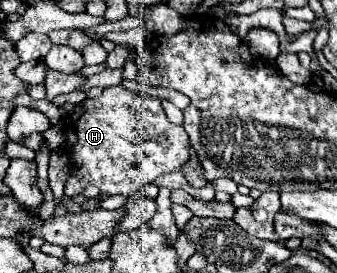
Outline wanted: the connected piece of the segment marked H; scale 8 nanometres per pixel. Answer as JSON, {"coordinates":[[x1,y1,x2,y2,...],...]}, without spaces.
{"coordinates":[[122,85,104,89,104,93,102,93,98,99,84,99,82,103,78,103,78,105,76,105,76,115,72,115,70,121,72,121,72,127,66,131,66,155,70,157,70,177,68,177,68,181,66,181,64,195,72,201,72,197,82,195,86,187,94,185,94,187,98,187,100,193,104,193,104,195,124,195,124,197,126,197,126,203,124,203,124,207,126,207,126,217,122,217,122,229,118,229,118,233,122,233,122,231,132,231,132,229,138,229,142,223,148,223,148,221,154,217,154,213,156,213,156,201,142,197,142,195,140,195,140,189,142,189,144,185,148,185,150,181,158,179,160,175,168,175,168,173,174,173,174,171,182,171,182,167,188,163,188,137,186,137,184,127,182,127,182,125,174,125,174,123,170,123,170,121,166,119,164,109,162,109,158,97,146,97,146,95,140,95,140,93,132,91,132,89,124,89]]}

